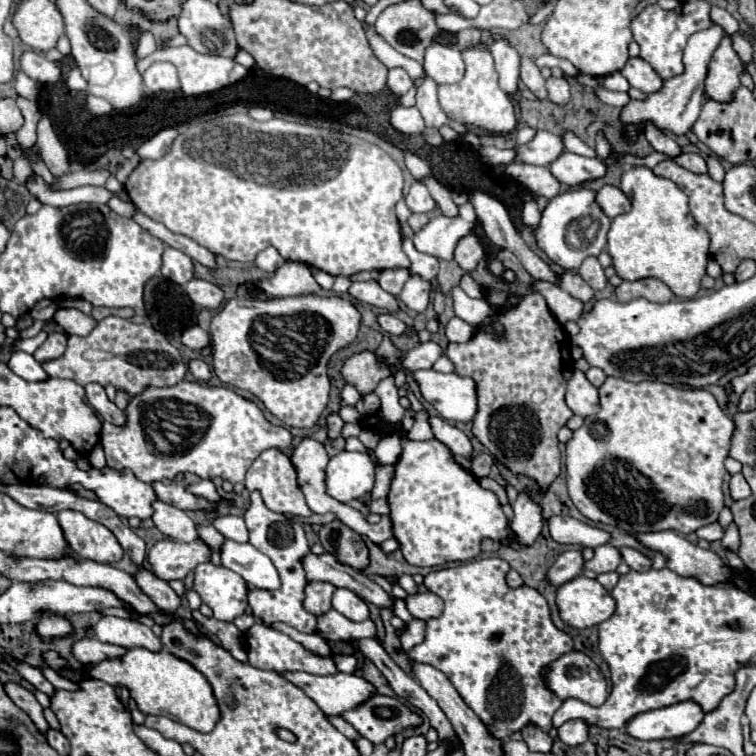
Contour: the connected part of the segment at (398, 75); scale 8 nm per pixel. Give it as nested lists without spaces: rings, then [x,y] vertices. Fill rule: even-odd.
[[[389,69],[389,77],[387,77],[387,85],[389,89],[395,93],[395,95],[405,95],[411,85],[413,85],[413,79],[403,71],[403,69]]]

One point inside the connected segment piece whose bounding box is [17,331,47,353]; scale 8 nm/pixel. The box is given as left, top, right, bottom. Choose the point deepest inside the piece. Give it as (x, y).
(29, 345)

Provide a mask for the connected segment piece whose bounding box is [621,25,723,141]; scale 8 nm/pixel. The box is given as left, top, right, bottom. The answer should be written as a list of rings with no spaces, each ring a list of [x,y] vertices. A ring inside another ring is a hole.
[[[719,25],[693,33],[687,41],[685,55],[683,55],[685,73],[665,81],[659,91],[649,93],[643,101],[631,99],[623,107],[623,111],[621,111],[623,131],[621,133],[623,133],[625,141],[637,141],[637,137],[645,131],[645,127],[649,123],[661,131],[671,131],[675,135],[685,135],[693,127],[693,123],[697,121],[697,115],[701,111],[701,105],[703,105],[703,87],[705,87],[705,77],[707,77],[707,65],[711,61],[713,51],[719,47],[721,39],[723,39],[723,27],[719,27]]]

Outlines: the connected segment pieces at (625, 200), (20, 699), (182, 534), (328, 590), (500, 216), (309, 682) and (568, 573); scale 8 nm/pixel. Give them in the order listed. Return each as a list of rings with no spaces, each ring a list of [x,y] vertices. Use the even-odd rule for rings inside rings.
[[[605,185],[603,189],[597,191],[597,203],[601,205],[603,213],[611,219],[631,209],[629,197],[619,187],[613,187],[613,185]]]
[[[5,683],[5,691],[7,691],[7,695],[13,699],[13,703],[17,707],[21,707],[25,713],[29,713],[29,717],[33,719],[37,729],[45,735],[49,731],[49,723],[43,717],[43,707],[39,705],[37,697],[31,691],[27,691],[21,685],[17,685],[17,683]]]
[[[155,501],[153,503],[153,523],[155,527],[165,533],[167,537],[175,539],[175,541],[195,541],[197,535],[197,527],[195,523],[189,519],[189,515],[169,503],[163,501]]]
[[[309,583],[305,587],[305,609],[321,615],[327,613],[331,609],[331,595],[337,587],[333,587],[331,583]]]
[[[473,191],[469,201],[471,201],[481,225],[483,225],[485,235],[497,247],[509,249],[535,279],[555,283],[557,273],[553,273],[549,269],[549,265],[525,245],[525,241],[517,233],[515,225],[509,219],[509,213],[501,201],[497,201],[495,197],[491,197],[489,193],[483,193],[483,191]]]
[[[281,671],[279,673],[289,683],[297,685],[325,715],[337,715],[361,705],[375,687],[363,677],[353,673],[333,673],[333,675],[311,675],[305,671]]]
[[[565,551],[557,557],[557,561],[549,567],[549,575],[545,575],[545,579],[549,579],[549,583],[553,583],[555,587],[575,579],[581,571],[583,571],[583,557],[581,551]]]

